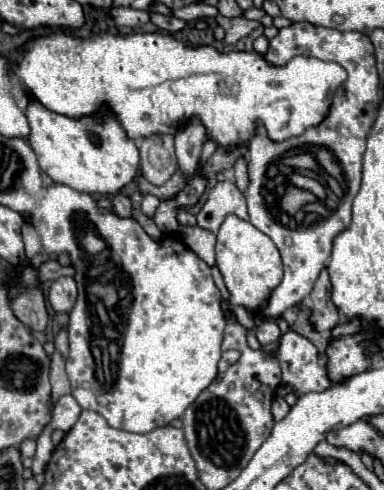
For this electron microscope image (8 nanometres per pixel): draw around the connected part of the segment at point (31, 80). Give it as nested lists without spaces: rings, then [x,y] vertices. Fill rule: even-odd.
[[[53,32],[27,42],[17,76],[23,86],[29,88],[31,96],[57,114],[79,118],[97,112],[103,104],[109,106],[129,138],[147,138],[147,134],[161,132],[175,134],[191,114],[199,114],[209,138],[223,148],[235,148],[237,144],[249,142],[251,134],[255,134],[255,120],[261,120],[267,126],[267,134],[269,138],[275,138],[275,142],[303,134],[303,130],[317,126],[327,116],[335,90],[347,80],[347,72],[337,62],[323,62],[311,56],[295,56],[287,66],[277,68],[255,52],[223,54],[213,46],[189,48],[169,34],[101,34],[81,40],[65,32]]]

